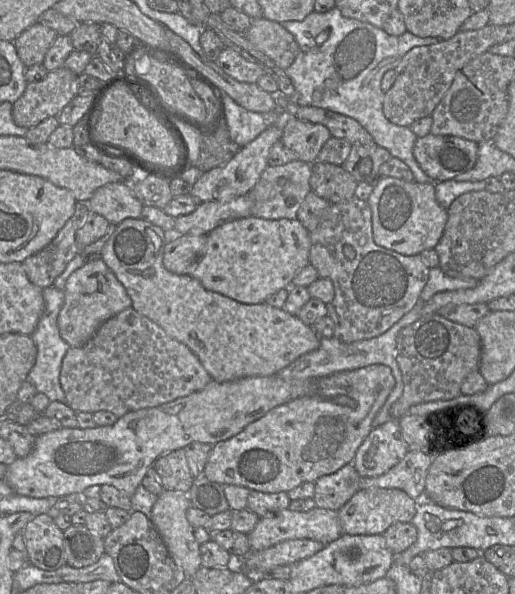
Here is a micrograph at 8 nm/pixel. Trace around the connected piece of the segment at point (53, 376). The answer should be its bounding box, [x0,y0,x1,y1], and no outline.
[28,285,71,403]

